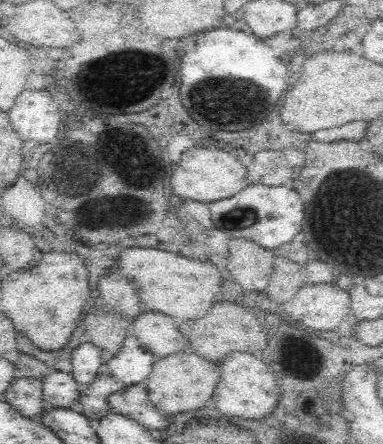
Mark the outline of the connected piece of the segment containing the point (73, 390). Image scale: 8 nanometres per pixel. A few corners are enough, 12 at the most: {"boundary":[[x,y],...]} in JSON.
{"boundary":[[53,372],[42,381],[47,407],[70,409],[83,387],[71,374]]}

